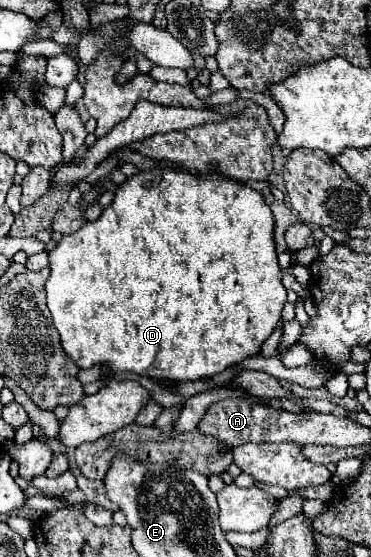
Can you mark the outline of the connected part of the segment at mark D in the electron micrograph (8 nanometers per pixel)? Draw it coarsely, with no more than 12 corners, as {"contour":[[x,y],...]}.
{"contour":[[128,177],[50,251],[80,369],[196,381],[286,303],[260,191]]}

